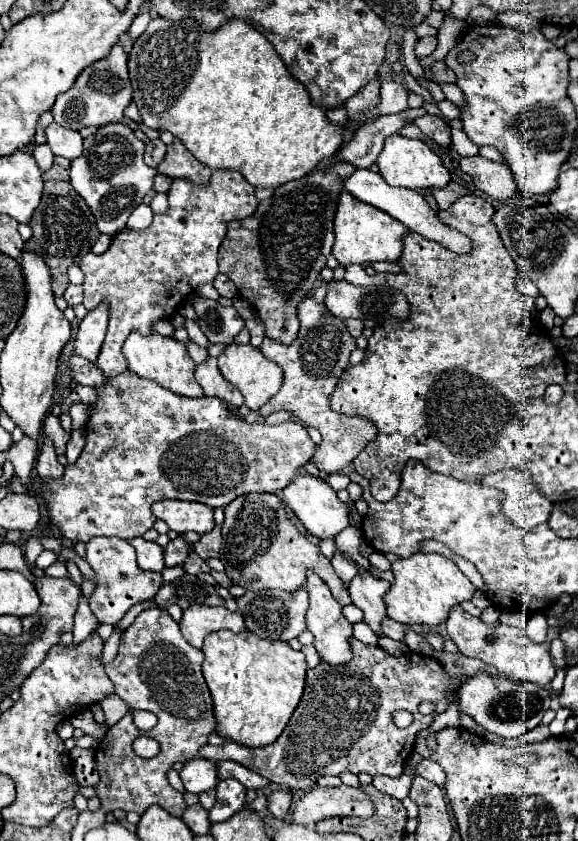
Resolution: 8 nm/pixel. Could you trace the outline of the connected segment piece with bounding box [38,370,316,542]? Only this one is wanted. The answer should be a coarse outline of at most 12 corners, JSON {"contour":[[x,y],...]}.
{"contour":[[130,370],[40,482],[72,542],[278,494],[316,444]]}

